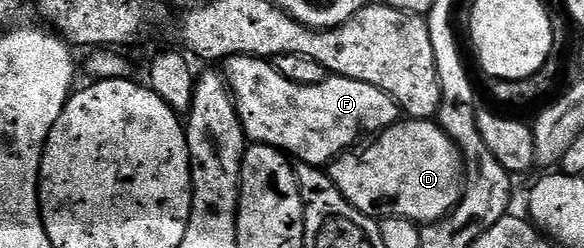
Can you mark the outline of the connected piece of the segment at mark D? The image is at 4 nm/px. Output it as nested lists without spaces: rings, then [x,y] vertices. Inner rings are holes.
[[[404,118],[369,144],[369,148],[337,156],[330,165],[334,186],[362,214],[373,218],[401,216],[423,226],[444,219],[464,197],[463,159],[439,123]]]

